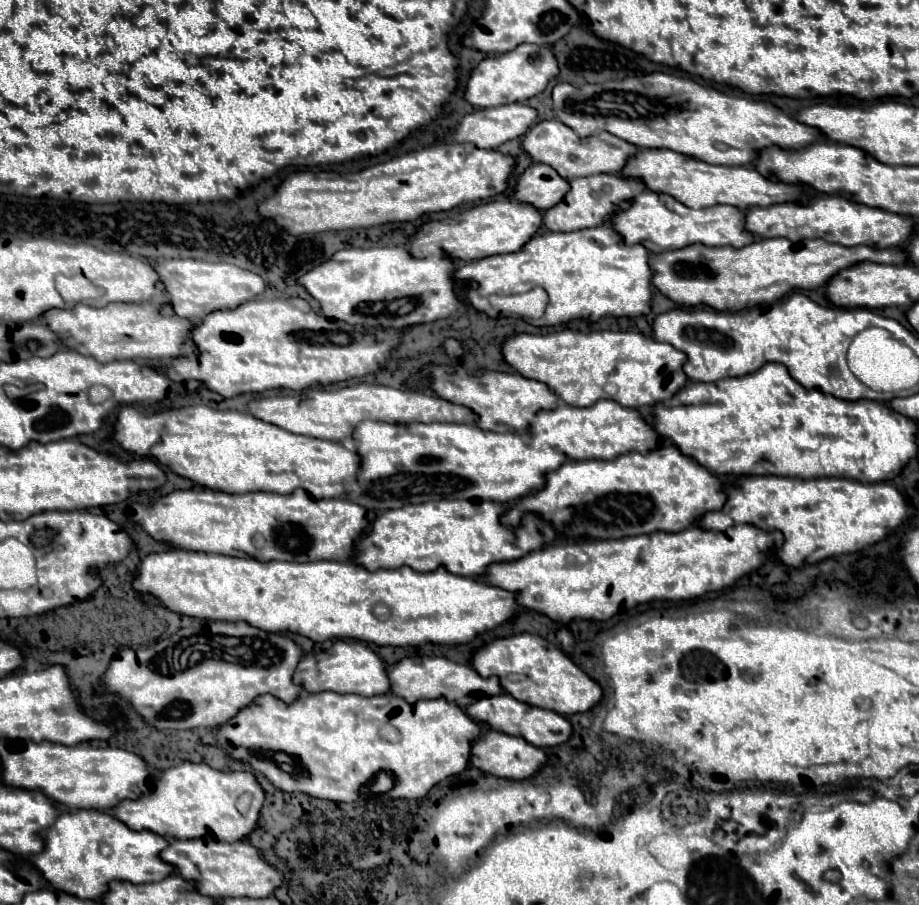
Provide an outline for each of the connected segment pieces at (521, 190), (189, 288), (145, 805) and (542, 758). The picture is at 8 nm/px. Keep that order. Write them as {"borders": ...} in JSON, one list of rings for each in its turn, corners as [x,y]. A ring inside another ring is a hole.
{"borders":[[[[532,164],[518,178],[512,200],[532,204],[538,210],[546,210],[558,204],[568,188],[568,182],[560,178],[556,170],[546,164]]],[[[156,260],[152,262],[152,268],[156,268],[156,274],[160,276],[156,286],[164,294],[166,304],[172,304],[172,312],[176,312],[176,316],[188,320],[200,320],[204,314],[220,308],[236,308],[266,288],[264,280],[254,272],[224,262]]],[[[184,762],[180,766],[158,772],[154,778],[154,790],[150,794],[140,796],[138,800],[124,800],[112,808],[124,824],[132,824],[132,828],[152,828],[152,832],[160,832],[160,836],[168,838],[216,838],[220,842],[238,842],[246,838],[258,820],[260,806],[264,802],[264,790],[256,782],[250,772],[218,772],[208,764],[190,764]],[[250,792],[250,810],[246,814],[238,812],[236,800]]],[[[494,730],[482,732],[478,738],[472,740],[472,746],[470,746],[470,764],[480,768],[486,774],[494,774],[494,776],[500,776],[500,778],[512,778],[512,780],[528,778],[540,766],[544,766],[546,760],[548,760],[546,754],[540,748],[528,744],[524,738],[500,734],[500,732],[494,732]]]]}

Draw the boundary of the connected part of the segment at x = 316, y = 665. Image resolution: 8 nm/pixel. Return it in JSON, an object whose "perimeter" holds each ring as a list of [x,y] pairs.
{"perimeter":[[[336,642],[332,648],[306,654],[298,662],[294,670],[294,684],[300,684],[306,692],[324,692],[332,690],[338,694],[360,694],[360,696],[376,696],[386,694],[390,690],[390,682],[386,676],[384,662],[364,644],[360,642]]]}

